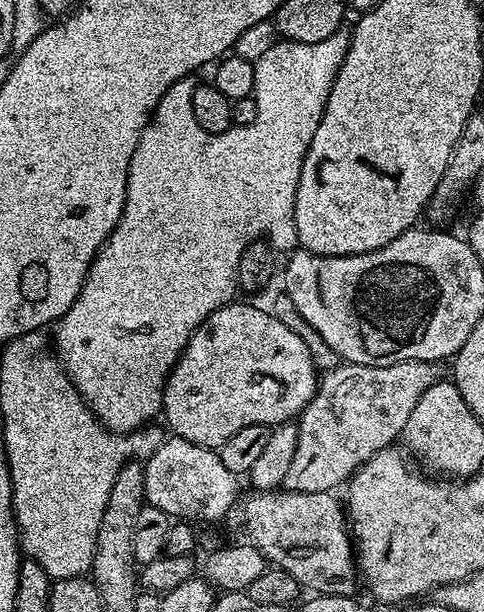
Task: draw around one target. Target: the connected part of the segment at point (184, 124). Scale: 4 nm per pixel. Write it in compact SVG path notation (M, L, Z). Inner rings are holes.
M341 28L334 31L326 40L318 40L314 44L302 44L277 40L272 43L261 58L255 59L256 89L254 97L258 104L258 117L254 124L245 126L232 125L226 132L211 134L194 120L194 104L192 103L191 77L183 78L175 82L166 92L166 96L160 98L156 111L152 113L152 120L146 129L141 132L138 140L138 148L128 165L128 179L126 180L126 196L124 197L124 211L118 220L118 224L112 230L112 235L104 241L101 250L96 251L96 258L90 264L86 280L82 284L80 294L70 304L65 314L60 315L55 323L56 338L54 334L54 353L60 359L60 365L68 373L68 378L74 384L80 397L90 407L93 414L107 430L114 434L129 435L139 431L152 417L161 413L164 405L164 387L168 381L172 367L180 359L181 352L186 348L190 336L205 320L218 308L228 305L237 297L238 287L236 273L238 272L238 260L242 260L242 252L252 242L265 241L273 251L292 252L298 246L298 228L294 220L294 204L296 203L296 189L298 180L302 176L302 164L306 160L306 152L310 148L310 140L314 140L314 132L318 132L318 124L322 120L322 112L326 108L326 100L330 96L330 88L336 79L336 73L340 71L342 60L348 51L347 29Z

